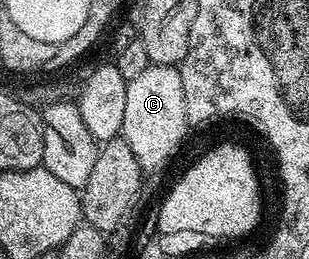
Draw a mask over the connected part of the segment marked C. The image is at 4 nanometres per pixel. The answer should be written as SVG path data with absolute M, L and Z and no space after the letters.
M151 64L126 85L124 98L124 126L121 139L132 146L132 154L143 170L162 168L178 152L186 136L188 121L184 110L184 86L173 64Z

